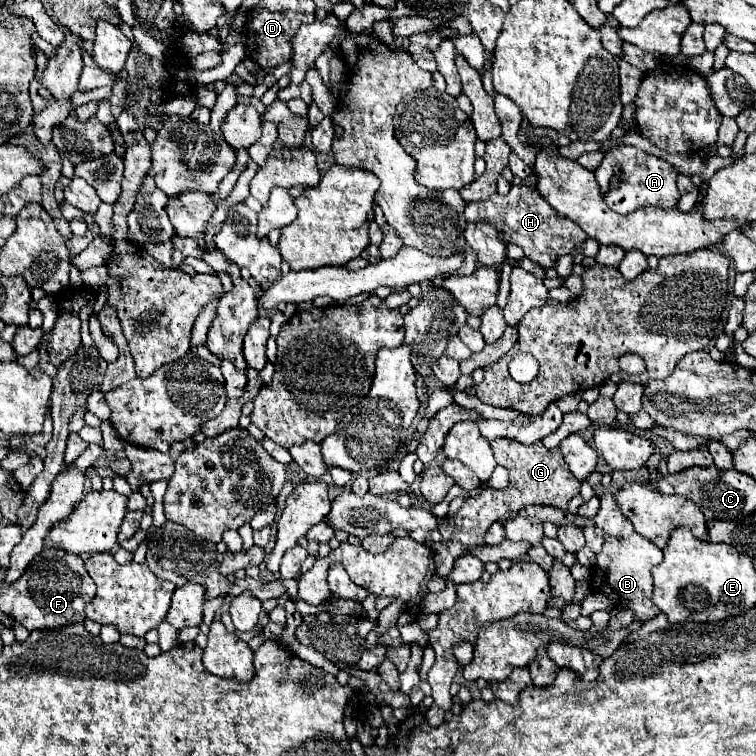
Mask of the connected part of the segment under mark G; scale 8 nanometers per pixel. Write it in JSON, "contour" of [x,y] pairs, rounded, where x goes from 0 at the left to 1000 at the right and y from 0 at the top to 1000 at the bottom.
{"contour":[[[649,582],[649,593],[655,601],[655,608],[663,611],[676,630],[676,638],[671,643],[671,648],[647,648],[647,646],[636,646],[631,656],[623,656],[615,661],[615,667],[610,669],[610,675],[594,685],[594,693],[583,693],[581,704],[585,713],[582,717],[571,720],[573,738],[575,738],[575,749],[578,749],[578,759],[583,765],[589,765],[597,754],[599,746],[607,735],[612,735],[620,725],[628,725],[639,717],[639,709],[647,698],[647,693],[665,688],[673,677],[687,677],[694,669],[734,669],[742,675],[753,675],[753,661],[766,653],[769,638],[761,635],[761,630],[755,630],[745,603],[739,595],[726,598],[716,585],[708,587],[687,587],[681,582]]]}

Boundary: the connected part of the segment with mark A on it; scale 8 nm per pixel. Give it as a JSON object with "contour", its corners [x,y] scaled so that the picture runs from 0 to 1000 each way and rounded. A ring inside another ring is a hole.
{"contour":[[[819,190],[808,201],[800,204],[795,220],[787,225],[787,235],[800,254],[800,267],[808,278],[819,283],[837,283],[848,272],[866,272],[866,275],[893,275],[898,267],[898,251],[896,251],[896,225],[861,204],[853,204],[837,193]],[[816,220],[821,220],[821,238],[816,238]]]}

